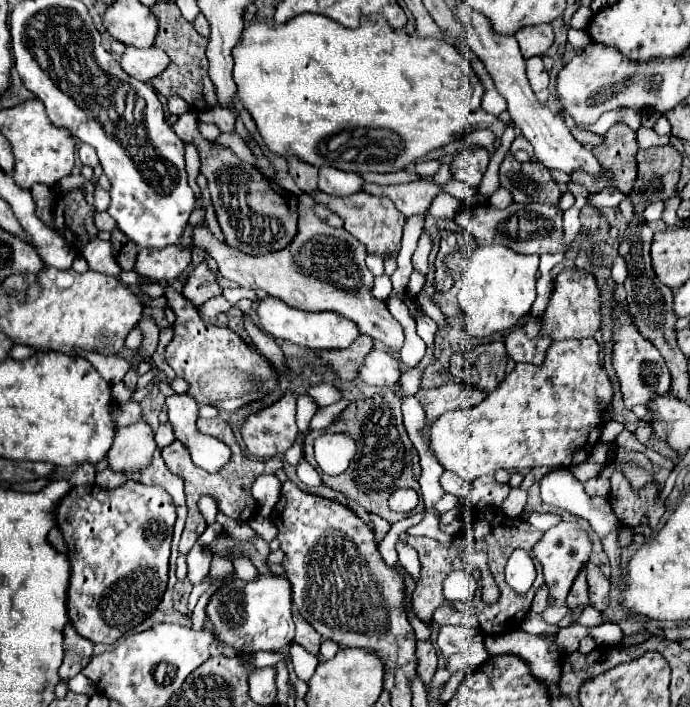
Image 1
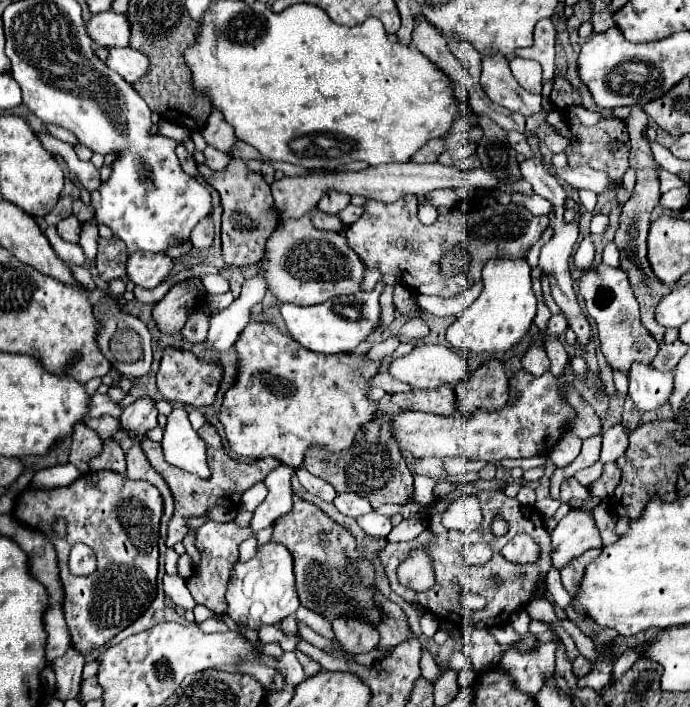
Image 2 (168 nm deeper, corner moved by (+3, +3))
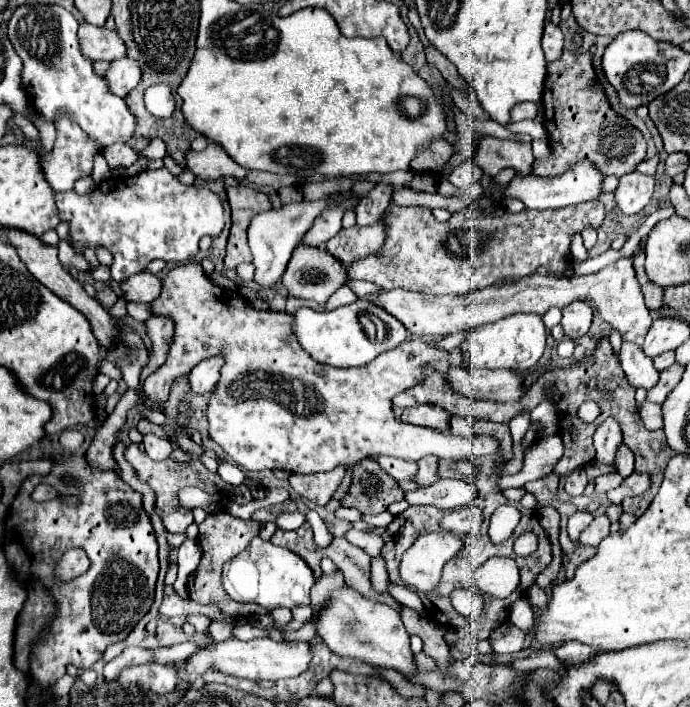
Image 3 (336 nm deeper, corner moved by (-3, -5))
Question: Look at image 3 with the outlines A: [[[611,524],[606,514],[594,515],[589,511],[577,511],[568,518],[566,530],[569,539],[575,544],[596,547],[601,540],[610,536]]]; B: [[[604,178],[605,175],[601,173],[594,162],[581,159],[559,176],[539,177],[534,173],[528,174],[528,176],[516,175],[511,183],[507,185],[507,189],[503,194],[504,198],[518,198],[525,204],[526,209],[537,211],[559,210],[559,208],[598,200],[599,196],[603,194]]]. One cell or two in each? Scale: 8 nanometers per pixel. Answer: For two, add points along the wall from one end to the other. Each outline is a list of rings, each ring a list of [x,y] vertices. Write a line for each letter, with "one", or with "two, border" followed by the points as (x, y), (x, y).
A: two, border (594, 515), (590, 524), (577, 537), (578, 542)
B: one

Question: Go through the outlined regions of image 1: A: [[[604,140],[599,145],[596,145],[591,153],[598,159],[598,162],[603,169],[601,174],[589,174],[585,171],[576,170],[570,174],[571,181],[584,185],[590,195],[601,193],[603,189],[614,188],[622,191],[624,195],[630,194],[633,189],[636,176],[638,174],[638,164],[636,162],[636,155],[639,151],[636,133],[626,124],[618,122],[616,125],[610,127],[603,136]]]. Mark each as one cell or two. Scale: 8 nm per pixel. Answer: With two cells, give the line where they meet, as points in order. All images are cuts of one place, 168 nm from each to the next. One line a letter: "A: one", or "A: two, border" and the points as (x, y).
A: one

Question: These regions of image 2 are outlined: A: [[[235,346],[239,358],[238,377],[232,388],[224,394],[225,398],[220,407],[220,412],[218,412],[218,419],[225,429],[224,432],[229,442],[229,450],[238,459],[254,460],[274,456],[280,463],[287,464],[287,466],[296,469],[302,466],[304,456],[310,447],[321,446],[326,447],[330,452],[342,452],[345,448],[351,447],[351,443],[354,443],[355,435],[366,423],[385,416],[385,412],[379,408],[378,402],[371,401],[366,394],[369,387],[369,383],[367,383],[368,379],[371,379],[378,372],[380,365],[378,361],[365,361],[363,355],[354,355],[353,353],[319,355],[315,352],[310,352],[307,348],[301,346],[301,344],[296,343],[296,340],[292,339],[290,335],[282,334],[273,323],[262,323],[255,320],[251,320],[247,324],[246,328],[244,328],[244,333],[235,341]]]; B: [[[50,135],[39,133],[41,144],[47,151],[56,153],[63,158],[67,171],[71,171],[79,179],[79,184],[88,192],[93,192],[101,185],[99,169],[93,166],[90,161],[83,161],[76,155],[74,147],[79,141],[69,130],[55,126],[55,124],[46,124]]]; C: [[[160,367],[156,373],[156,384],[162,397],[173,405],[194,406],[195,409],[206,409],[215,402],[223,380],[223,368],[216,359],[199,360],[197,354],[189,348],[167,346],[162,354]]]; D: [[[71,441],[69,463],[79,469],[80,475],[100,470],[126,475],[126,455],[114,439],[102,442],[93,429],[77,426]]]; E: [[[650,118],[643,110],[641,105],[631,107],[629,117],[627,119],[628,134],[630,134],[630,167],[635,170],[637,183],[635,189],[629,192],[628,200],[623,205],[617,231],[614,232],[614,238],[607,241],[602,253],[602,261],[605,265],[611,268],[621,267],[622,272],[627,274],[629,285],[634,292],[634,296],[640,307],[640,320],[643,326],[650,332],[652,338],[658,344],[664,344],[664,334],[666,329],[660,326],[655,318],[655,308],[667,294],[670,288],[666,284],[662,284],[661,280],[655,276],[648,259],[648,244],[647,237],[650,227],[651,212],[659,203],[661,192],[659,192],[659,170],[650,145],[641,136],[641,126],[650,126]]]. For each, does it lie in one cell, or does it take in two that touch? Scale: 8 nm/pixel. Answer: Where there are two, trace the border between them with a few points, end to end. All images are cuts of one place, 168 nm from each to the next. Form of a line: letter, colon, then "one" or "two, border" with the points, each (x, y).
A: one
B: two, border (50, 135), (66, 141), (73, 147)
C: one
D: two, border (104, 442), (100, 453), (88, 463), (92, 470)
E: two, border (609, 241), (618, 249), (620, 266)

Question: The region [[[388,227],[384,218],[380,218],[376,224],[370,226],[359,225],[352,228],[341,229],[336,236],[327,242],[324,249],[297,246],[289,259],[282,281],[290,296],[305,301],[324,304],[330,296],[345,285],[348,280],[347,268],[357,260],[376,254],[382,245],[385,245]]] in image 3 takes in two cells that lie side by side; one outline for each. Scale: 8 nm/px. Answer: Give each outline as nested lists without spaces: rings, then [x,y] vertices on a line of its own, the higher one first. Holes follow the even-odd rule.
[[[380,218],[376,224],[370,226],[359,225],[352,228],[341,229],[336,236],[324,246],[333,259],[336,259],[343,267],[348,268],[357,260],[376,254],[382,245],[385,245],[388,227],[384,218]]]
[[[299,245],[289,259],[288,267],[282,277],[282,284],[287,288],[290,296],[324,304],[337,289],[345,285],[346,280],[348,280],[347,268],[343,267],[338,260],[333,259],[329,252],[321,248]]]

